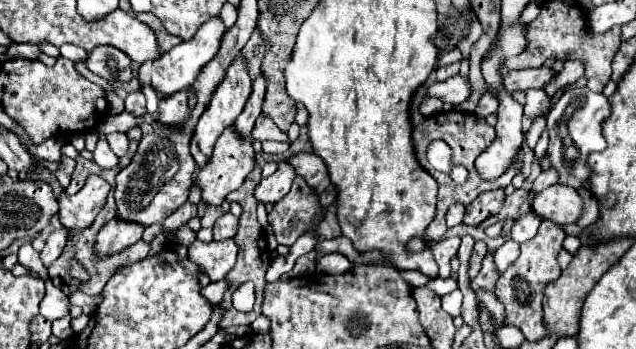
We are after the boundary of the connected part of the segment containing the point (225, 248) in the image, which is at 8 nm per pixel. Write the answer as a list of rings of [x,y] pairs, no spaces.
[[[194,240],[192,246],[188,248],[190,262],[194,262],[210,278],[210,282],[224,280],[224,276],[230,272],[230,268],[236,262],[236,254],[238,248],[234,240],[222,240],[210,244]]]

